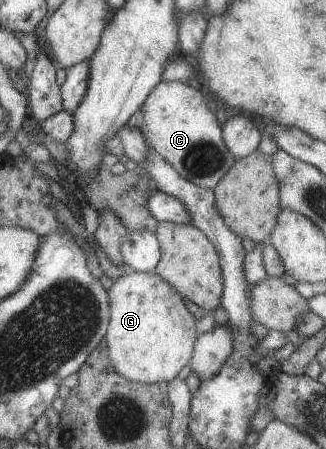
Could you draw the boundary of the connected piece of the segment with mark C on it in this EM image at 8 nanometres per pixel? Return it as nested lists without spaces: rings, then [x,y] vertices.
[[[161,80],[151,88],[140,107],[140,112],[142,122],[139,129],[148,147],[155,150],[183,179],[196,186],[213,189],[233,165],[235,159],[224,144],[222,128],[215,120],[215,115],[209,111],[198,85],[177,80]]]

